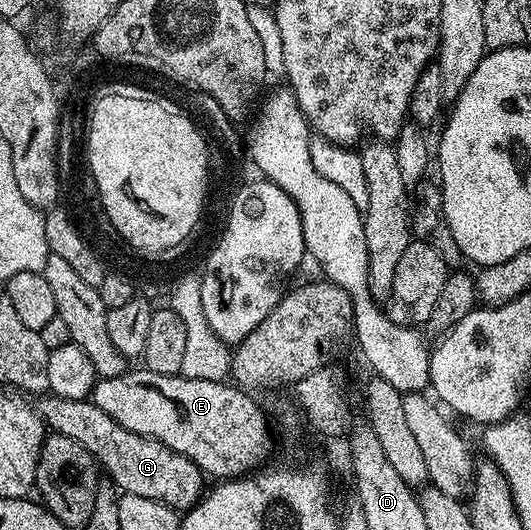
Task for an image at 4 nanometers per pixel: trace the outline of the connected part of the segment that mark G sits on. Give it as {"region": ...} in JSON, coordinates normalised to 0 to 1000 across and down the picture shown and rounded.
{"region":[[[81,742],[70,747],[68,774],[81,798],[100,819],[136,825],[136,832],[151,832],[151,840],[158,840],[158,847],[166,847],[166,855],[173,855],[185,868],[198,898],[222,917],[230,934],[254,932],[256,938],[284,940],[286,945],[305,947],[330,960],[367,957],[375,942],[380,940],[384,892],[360,866],[316,847],[316,840],[309,840],[286,825],[252,817],[249,809],[234,809],[234,802],[226,802],[226,794],[211,794],[211,787],[203,787],[203,779],[196,779],[196,772],[183,768],[175,757],[130,753],[128,749]]]}

